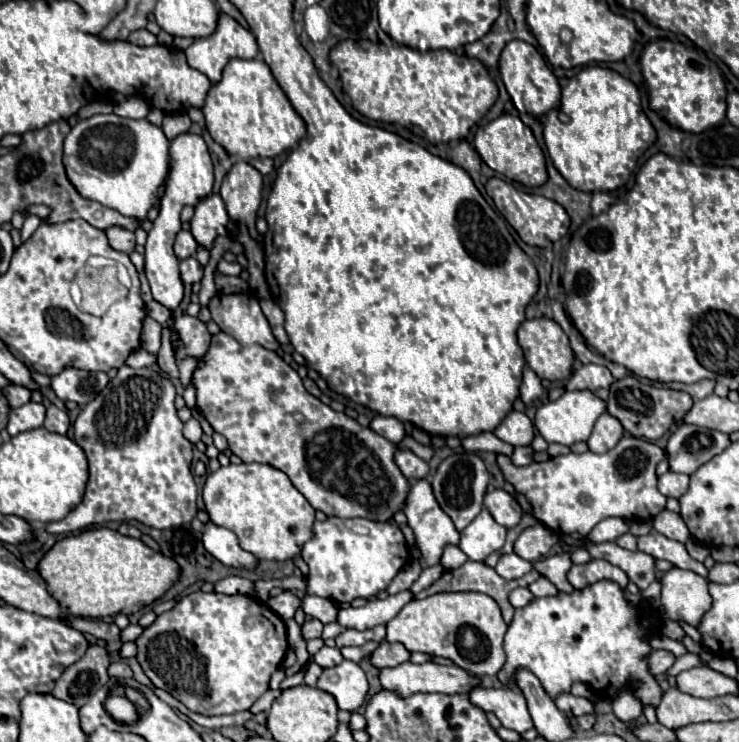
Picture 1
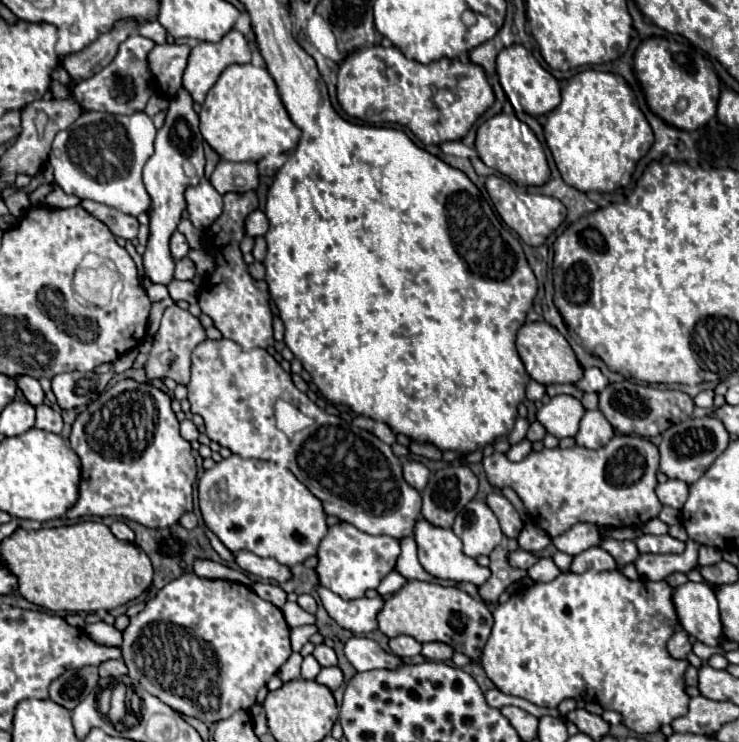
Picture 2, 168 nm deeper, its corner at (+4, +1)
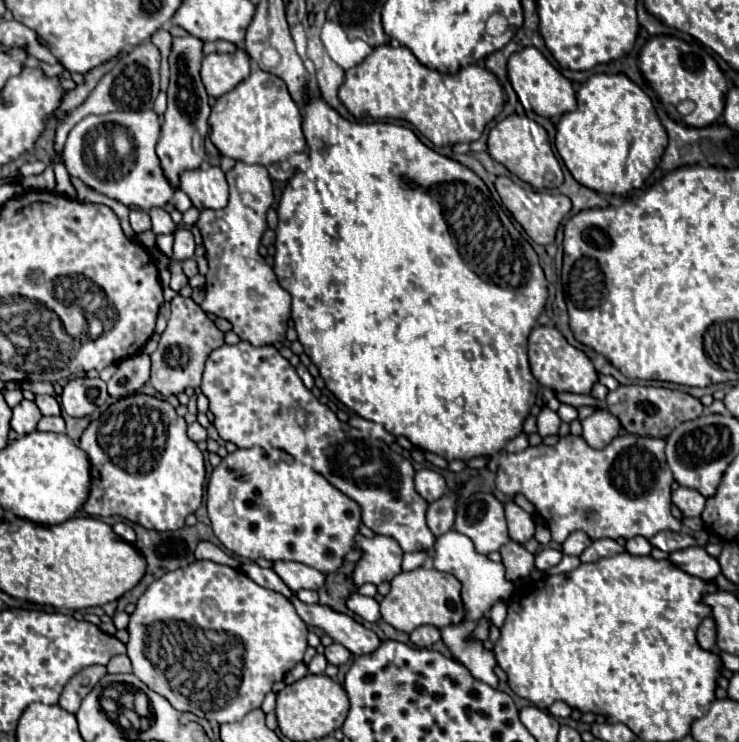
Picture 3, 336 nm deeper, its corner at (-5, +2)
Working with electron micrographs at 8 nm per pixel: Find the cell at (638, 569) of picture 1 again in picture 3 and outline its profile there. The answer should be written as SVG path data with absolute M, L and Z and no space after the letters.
M691 546L691 550L671 552L669 560L677 564L681 570L685 570L687 574L703 580L715 580L715 576L721 574L721 566L717 558L709 556L703 546Z

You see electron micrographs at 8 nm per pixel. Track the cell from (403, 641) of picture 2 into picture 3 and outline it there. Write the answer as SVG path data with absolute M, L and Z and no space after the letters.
M419 626L411 632L411 640L419 648L431 648L441 638L441 632L435 626Z

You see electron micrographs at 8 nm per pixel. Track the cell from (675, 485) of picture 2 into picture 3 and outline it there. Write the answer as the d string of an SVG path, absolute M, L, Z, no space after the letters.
M677 488L673 492L673 504L683 512L683 518L693 518L693 516L701 516L705 498L697 490Z

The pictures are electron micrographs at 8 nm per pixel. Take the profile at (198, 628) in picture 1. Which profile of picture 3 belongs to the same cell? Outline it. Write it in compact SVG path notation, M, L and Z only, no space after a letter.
M195 560L191 564L187 564L185 568L177 568L173 572L163 574L161 578L157 578L137 600L133 614L129 616L129 624L127 624L127 632L129 632L129 642L127 642L127 656L133 664L133 674L145 682L153 692L161 694L163 698L167 698L177 710L181 712L191 712L199 718L207 718L209 722L237 722L239 718L243 718L247 712L259 708L263 704L263 698L267 692L271 692L271 686L279 680L285 678L285 674L303 660L303 654L307 650L307 624L299 618L299 614L295 614L293 604L279 592L275 590L267 590L255 582L251 582L251 578L247 578L247 574L239 568L231 568L231 566L223 566L223 564L215 564L211 560Z

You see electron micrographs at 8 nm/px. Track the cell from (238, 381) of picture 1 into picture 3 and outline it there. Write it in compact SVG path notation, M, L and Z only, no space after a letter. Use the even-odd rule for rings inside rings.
M239 342L235 346L225 344L217 348L205 364L201 392L209 398L209 410L215 414L213 424L223 440L239 448L261 446L265 450L279 448L289 452L353 498L363 510L363 524L373 532L391 536L399 542L403 552L433 552L435 536L425 524L427 502L415 492L415 470L411 462L391 452L383 440L373 438L369 432L365 444L357 428L343 424L335 412L323 406L311 390L305 388L295 368L275 346L255 348L249 342ZM297 408L309 412L311 420L307 420L305 428L295 420Z

